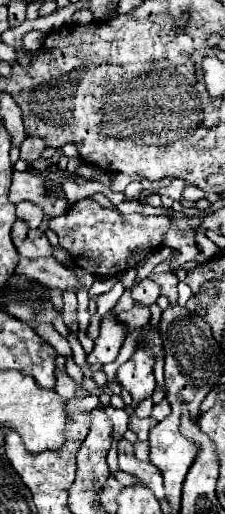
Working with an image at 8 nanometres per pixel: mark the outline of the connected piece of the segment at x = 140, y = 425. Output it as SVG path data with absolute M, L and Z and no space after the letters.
M131 417L131 423L129 423L129 429L133 433L137 433L139 441L147 441L149 437L149 429L155 425L157 421L153 417L147 417L147 419L137 419L137 417Z

